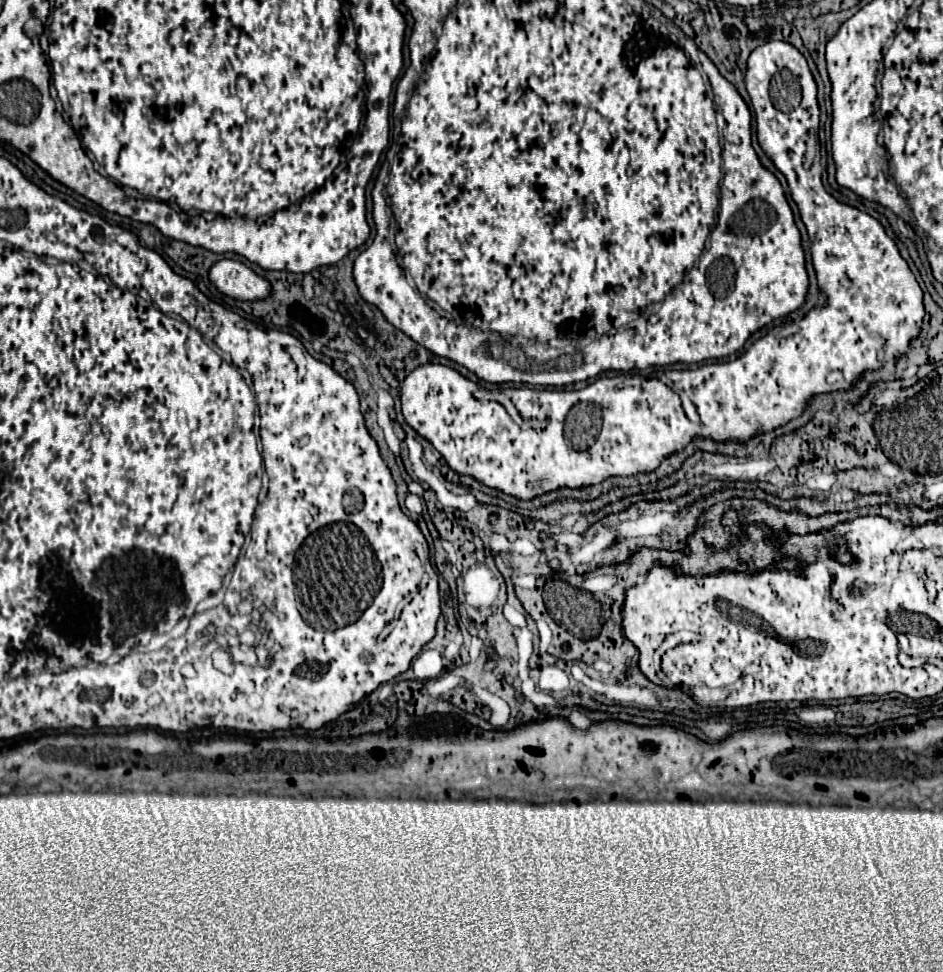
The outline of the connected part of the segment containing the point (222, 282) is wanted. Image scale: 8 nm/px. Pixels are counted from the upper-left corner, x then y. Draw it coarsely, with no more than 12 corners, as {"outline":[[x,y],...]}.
{"outline":[[237,260],[209,270],[235,300],[265,300],[271,284]]}

